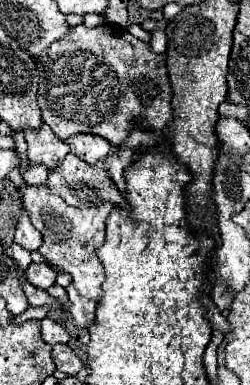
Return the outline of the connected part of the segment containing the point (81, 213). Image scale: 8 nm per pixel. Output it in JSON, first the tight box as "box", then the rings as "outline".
{"box":[22,186,116,302],"outline":[[[26,186],[22,190],[22,204],[24,210],[28,210],[32,224],[44,238],[44,244],[38,252],[52,266],[66,270],[82,296],[98,302],[102,296],[100,286],[104,282],[104,272],[100,260],[96,258],[96,248],[104,242],[104,222],[116,206],[102,204],[98,208],[72,208],[60,196],[52,194],[48,186]]]}

